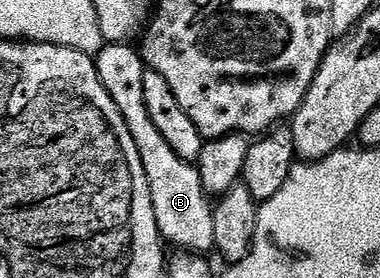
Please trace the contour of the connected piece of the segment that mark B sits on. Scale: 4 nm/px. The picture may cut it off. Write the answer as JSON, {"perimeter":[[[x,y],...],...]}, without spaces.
{"perimeter":[[[131,43],[104,44],[103,50],[95,57],[95,66],[105,91],[109,91],[113,103],[117,103],[117,111],[121,111],[125,119],[125,127],[129,127],[129,135],[133,135],[133,143],[137,143],[141,167],[145,167],[145,179],[149,183],[153,215],[157,219],[160,238],[168,246],[176,245],[174,248],[179,251],[210,254],[215,247],[213,239],[215,211],[212,198],[201,183],[198,168],[192,162],[181,159],[169,147],[169,143],[165,143],[161,131],[153,127],[153,119],[149,119],[149,110],[145,108],[144,90],[147,69],[140,50]]]}

